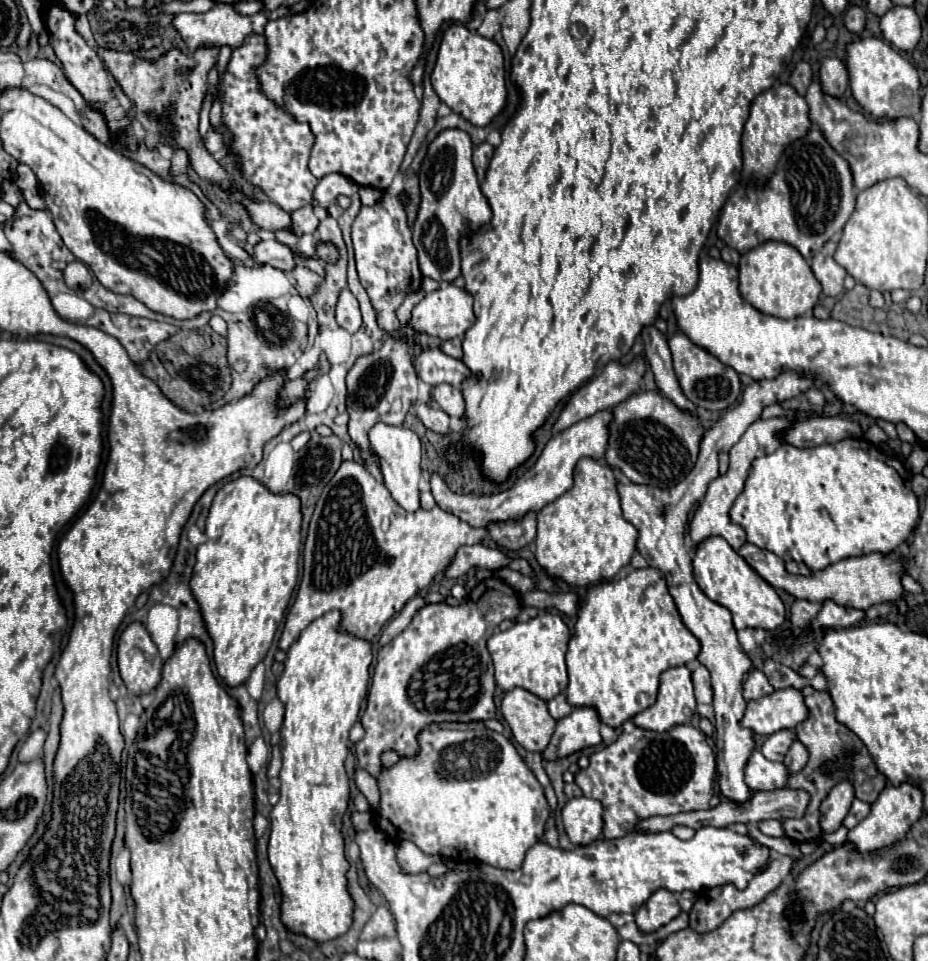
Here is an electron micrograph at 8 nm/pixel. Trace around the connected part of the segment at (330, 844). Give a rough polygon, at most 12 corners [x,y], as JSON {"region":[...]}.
{"region":[[314,620],[278,698],[282,922],[342,936],[348,732],[372,646]]}

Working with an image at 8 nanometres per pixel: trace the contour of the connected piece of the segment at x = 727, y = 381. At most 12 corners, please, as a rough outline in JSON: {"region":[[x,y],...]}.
{"region":[[684,332],[670,338],[682,392],[710,412],[740,398],[738,372]]}

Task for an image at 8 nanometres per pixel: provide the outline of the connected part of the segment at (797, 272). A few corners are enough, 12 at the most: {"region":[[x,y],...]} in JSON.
{"region":[[786,242],[740,258],[740,294],[776,318],[812,312],[822,284]]}

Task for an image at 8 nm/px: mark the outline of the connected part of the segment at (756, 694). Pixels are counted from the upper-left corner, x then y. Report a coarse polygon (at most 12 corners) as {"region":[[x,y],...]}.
{"region":[[752,670],[744,682],[744,698],[768,696],[774,692],[764,672]]}

